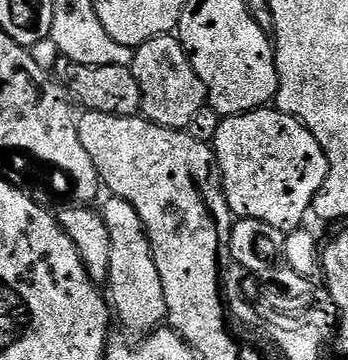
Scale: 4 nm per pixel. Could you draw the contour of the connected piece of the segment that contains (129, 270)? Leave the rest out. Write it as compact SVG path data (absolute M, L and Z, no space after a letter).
M108 198L108 203L101 207L105 225L109 225L109 241L112 242L112 253L109 256L108 279L109 303L117 316L117 323L131 331L150 333L164 326L167 317L165 289L161 289L161 273L153 261L151 246L147 240L147 231L137 209L129 201Z

